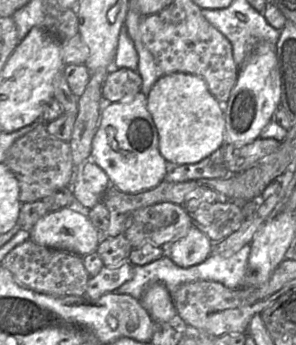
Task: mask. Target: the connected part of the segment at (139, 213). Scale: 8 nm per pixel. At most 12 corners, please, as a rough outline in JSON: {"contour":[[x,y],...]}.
{"contour":[[182,205],[133,212],[123,235],[132,248],[166,247],[193,227]]}

